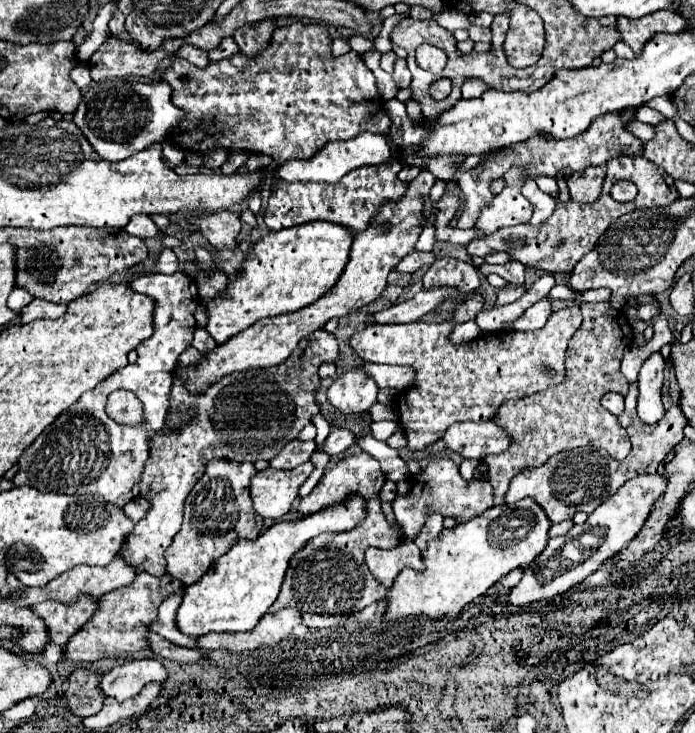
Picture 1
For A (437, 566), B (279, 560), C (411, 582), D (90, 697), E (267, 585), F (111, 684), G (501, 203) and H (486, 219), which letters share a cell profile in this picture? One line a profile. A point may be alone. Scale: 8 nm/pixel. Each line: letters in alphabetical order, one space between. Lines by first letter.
A C
B E
D
F
G H

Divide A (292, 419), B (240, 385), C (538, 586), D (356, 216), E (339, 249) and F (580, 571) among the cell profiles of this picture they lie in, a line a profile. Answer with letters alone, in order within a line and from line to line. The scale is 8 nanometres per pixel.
A B
C F
D
E

